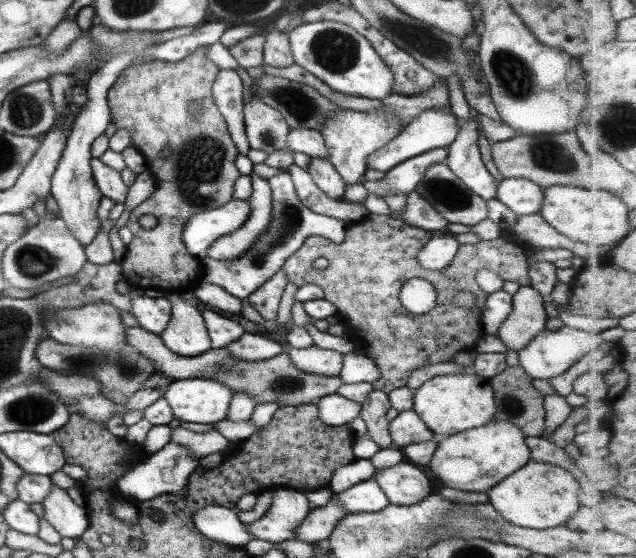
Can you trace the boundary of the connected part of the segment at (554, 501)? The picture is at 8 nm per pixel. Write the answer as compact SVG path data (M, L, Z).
M529 461L515 471L515 473L501 480L494 487L489 488L486 495L488 503L494 507L494 510L506 522L512 523L517 527L542 530L563 526L567 519L577 511L577 508L580 506L576 496L577 491L579 491L579 485L573 479L571 473L550 463L535 463L534 461Z

